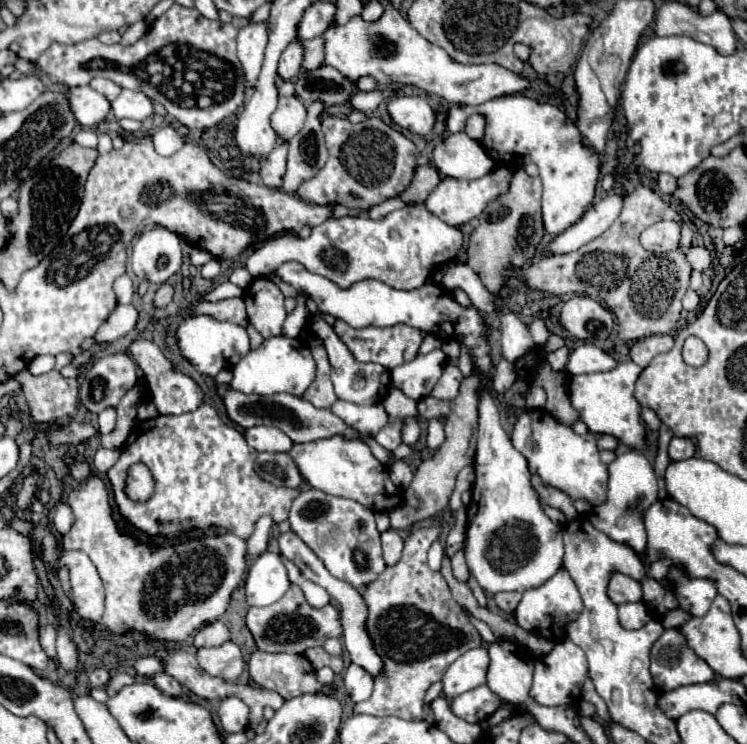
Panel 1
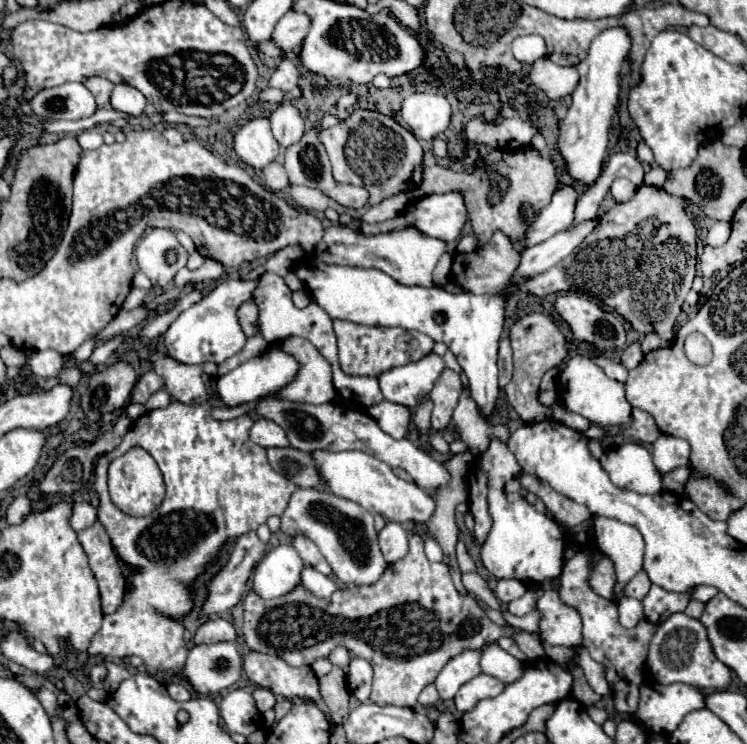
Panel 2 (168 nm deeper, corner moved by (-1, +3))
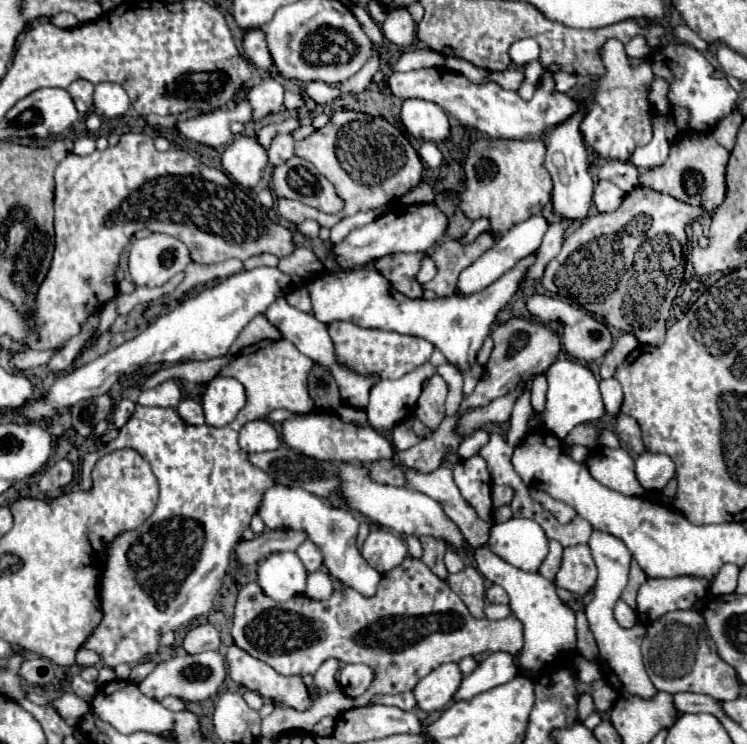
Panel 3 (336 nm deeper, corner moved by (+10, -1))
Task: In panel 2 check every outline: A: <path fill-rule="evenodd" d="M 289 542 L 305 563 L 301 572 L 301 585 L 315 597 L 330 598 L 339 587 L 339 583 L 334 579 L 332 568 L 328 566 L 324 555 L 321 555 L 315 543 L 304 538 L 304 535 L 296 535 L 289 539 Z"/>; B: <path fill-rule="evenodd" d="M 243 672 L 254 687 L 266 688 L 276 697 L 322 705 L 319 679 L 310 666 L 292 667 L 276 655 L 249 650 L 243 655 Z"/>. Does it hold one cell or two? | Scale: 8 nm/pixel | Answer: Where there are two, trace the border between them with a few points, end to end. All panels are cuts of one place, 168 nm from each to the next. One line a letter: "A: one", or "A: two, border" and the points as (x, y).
A: two, border (305, 566), (313, 566), (322, 573), (332, 577)
B: one

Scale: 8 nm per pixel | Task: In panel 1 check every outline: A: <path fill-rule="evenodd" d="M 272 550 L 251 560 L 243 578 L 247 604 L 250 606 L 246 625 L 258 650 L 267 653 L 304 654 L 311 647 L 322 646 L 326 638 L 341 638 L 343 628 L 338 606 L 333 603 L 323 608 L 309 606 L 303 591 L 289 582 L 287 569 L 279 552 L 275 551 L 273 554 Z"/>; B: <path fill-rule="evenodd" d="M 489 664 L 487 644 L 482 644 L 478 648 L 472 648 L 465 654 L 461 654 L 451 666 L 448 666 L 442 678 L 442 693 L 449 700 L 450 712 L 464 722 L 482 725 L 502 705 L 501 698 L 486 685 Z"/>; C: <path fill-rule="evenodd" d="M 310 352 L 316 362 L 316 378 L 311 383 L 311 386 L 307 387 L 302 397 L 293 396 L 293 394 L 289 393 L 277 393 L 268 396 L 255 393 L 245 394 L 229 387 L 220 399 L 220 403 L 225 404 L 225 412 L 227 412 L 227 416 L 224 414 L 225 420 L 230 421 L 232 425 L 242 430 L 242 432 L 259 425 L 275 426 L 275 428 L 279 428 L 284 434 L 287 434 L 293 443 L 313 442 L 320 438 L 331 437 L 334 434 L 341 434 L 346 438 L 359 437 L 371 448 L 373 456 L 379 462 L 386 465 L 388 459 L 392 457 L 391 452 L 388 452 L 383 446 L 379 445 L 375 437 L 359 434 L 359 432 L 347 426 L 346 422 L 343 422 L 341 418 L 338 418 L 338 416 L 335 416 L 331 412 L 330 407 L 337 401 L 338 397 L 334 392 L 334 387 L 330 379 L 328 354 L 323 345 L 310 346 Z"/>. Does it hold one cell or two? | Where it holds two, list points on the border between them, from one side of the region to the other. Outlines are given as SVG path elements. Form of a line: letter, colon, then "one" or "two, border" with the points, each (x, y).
A: two, border (292, 585), (273, 603), (250, 607)
B: two, border (485, 685), (477, 685), (472, 689), (455, 695), (449, 700)
C: two, border (302, 397), (317, 407), (329, 409)

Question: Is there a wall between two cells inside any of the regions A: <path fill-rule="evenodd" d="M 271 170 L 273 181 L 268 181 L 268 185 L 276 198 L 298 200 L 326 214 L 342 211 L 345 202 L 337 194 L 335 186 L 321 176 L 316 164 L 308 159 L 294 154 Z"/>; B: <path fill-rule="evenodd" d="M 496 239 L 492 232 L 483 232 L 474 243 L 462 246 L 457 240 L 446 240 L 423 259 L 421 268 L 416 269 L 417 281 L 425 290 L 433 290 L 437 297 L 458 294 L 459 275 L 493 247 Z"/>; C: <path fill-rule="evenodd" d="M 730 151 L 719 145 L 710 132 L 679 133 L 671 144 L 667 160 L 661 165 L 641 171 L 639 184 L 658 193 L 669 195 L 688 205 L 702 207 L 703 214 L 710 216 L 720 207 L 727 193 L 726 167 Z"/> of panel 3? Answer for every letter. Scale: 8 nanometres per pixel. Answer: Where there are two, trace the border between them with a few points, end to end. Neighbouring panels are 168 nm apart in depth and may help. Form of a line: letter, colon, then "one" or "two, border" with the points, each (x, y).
A: one
B: two, border (429, 254), (435, 266), (435, 273), (422, 284)
C: one

